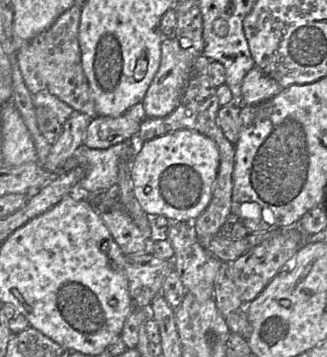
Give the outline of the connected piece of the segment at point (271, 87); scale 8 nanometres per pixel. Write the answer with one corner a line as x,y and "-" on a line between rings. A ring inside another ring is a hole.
258,67
251,69
242,83
243,105
265,102
282,91
277,81
265,74

